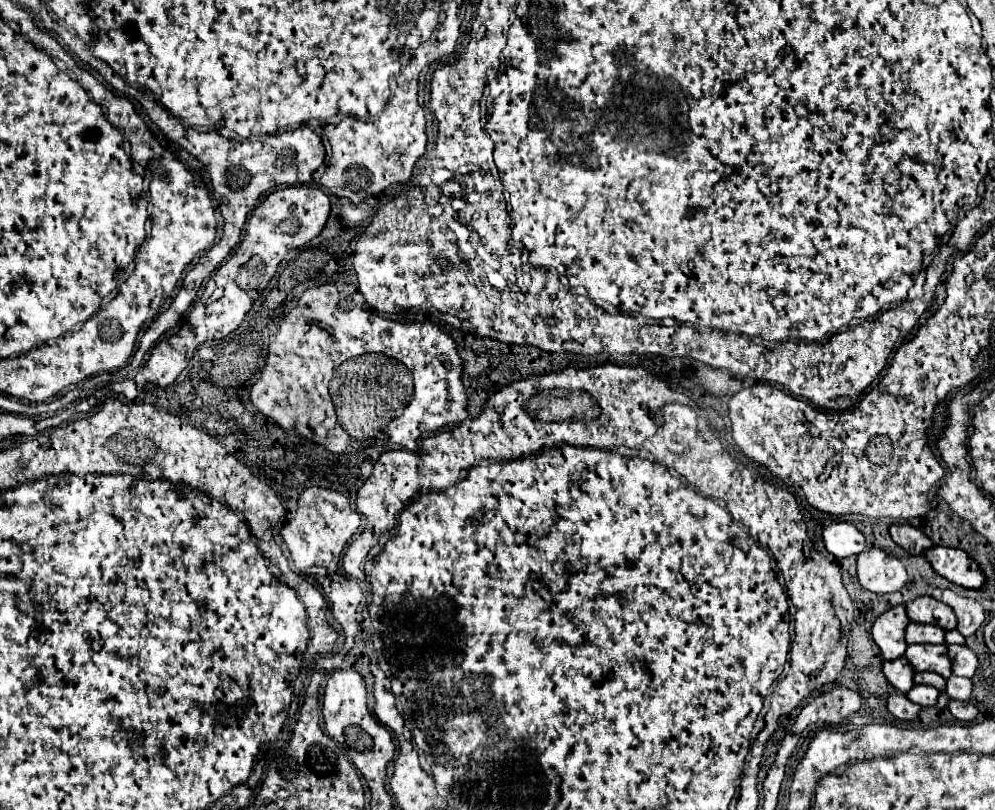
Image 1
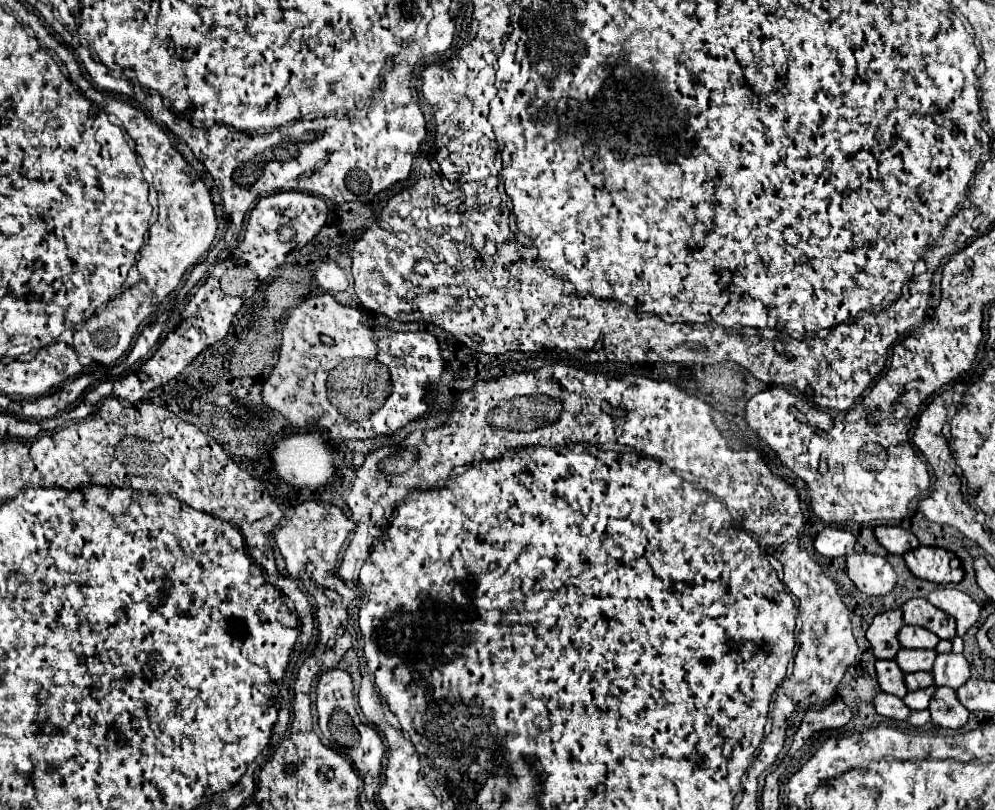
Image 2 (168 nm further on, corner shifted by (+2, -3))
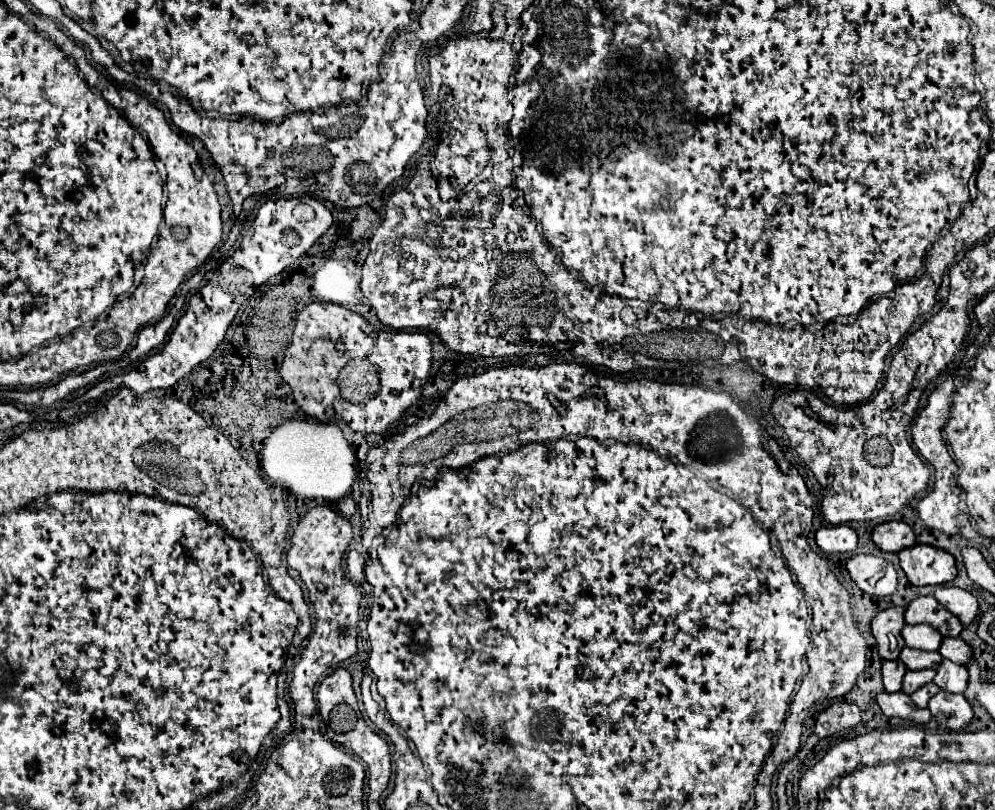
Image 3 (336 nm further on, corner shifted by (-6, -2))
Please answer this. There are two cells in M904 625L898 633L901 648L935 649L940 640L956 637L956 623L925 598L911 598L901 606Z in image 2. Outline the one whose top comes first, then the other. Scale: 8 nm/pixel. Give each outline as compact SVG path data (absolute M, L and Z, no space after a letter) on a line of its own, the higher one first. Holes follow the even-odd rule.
M911 598L901 606L904 624L928 629L940 640L952 641L956 637L956 623L943 610L925 598Z
M904 624L899 630L898 641L901 648L935 649L940 639L928 629L916 625Z

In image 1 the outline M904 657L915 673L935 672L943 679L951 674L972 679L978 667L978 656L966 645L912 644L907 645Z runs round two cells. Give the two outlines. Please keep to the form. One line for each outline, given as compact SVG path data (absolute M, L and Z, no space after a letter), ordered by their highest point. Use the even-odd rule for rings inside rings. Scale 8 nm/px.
M912 644L907 645L904 657L915 673L930 671L940 674L943 679L948 679L952 670L947 652L946 644Z
M947 645L947 648L952 675L972 679L978 667L978 656L966 645Z

